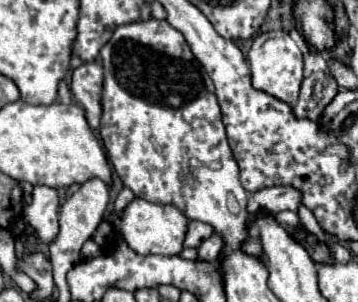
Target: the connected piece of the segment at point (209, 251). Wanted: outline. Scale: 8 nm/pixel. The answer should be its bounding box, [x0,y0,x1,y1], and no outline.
[198,234,224,260]

